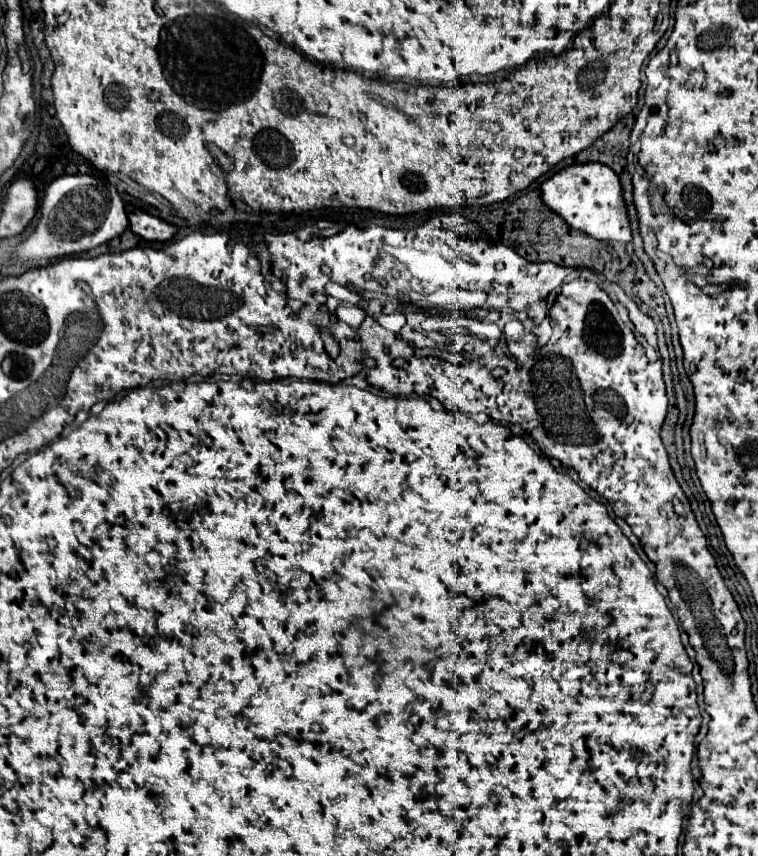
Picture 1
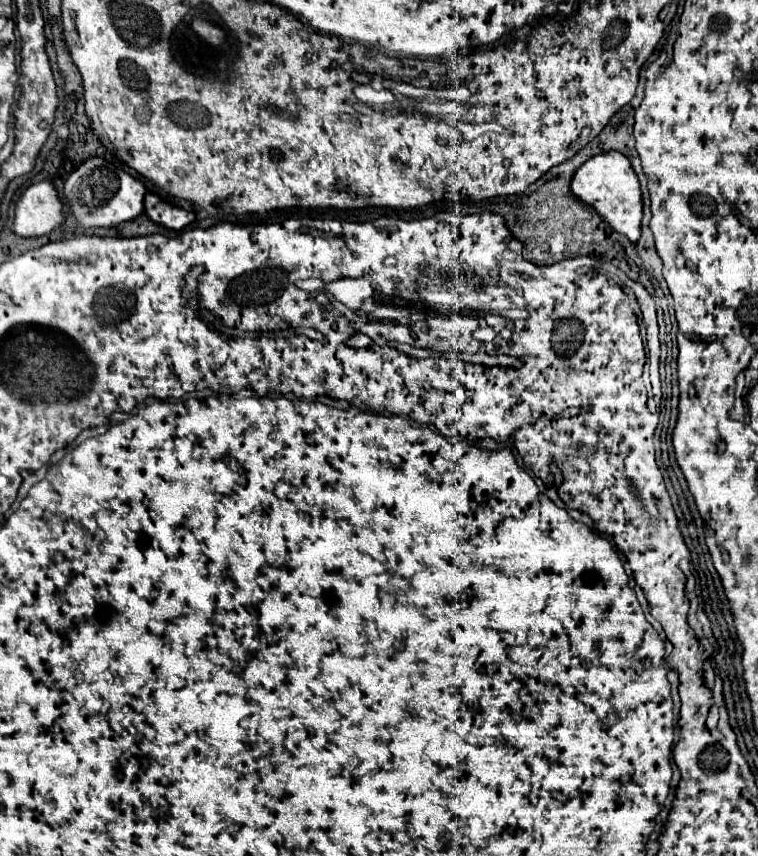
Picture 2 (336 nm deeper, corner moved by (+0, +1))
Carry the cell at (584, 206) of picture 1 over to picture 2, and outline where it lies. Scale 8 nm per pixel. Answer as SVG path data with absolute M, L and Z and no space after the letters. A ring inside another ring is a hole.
M617 151L601 153L585 161L571 181L571 191L581 199L585 205L591 205L613 231L625 235L631 243L637 243L641 235L641 217L643 217L643 205L641 205L641 189L639 179L635 171L631 169L631 163L625 155Z

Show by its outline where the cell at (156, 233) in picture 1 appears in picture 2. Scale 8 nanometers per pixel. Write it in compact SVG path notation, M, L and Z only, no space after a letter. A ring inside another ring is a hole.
M155 193L145 195L144 208L145 215L153 223L159 223L159 225L163 225L167 229L173 229L173 231L181 231L181 229L185 229L187 225L196 221L196 215L181 209L181 207L173 207L173 205L165 203Z

